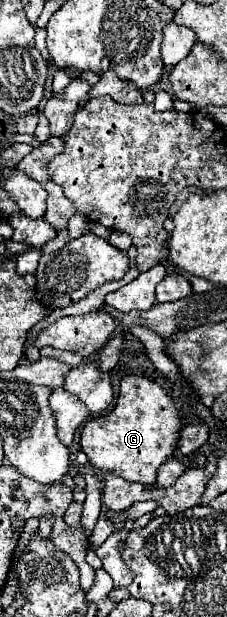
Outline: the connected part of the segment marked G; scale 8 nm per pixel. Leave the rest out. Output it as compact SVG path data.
M125 376L115 408L85 422L81 430L81 450L103 474L113 472L129 482L153 484L159 464L169 460L177 448L179 430L181 418L167 392L147 378Z

